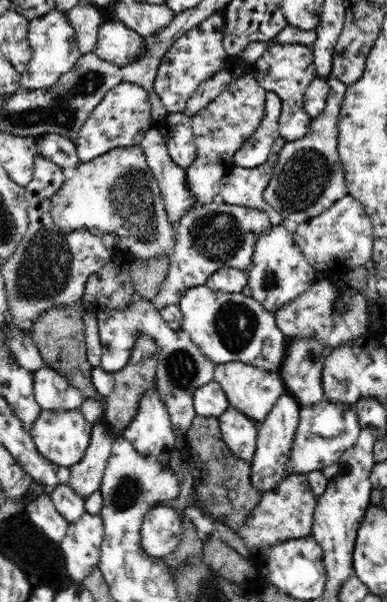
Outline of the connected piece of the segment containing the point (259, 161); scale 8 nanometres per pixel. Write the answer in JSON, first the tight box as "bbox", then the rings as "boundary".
{"bbox":[232,92,282,169],"boundary":[[[268,92],[265,106],[260,127],[238,149],[232,161],[233,166],[253,169],[263,165],[271,155],[274,141],[280,138],[278,119],[282,111],[281,98],[276,93]]]}

